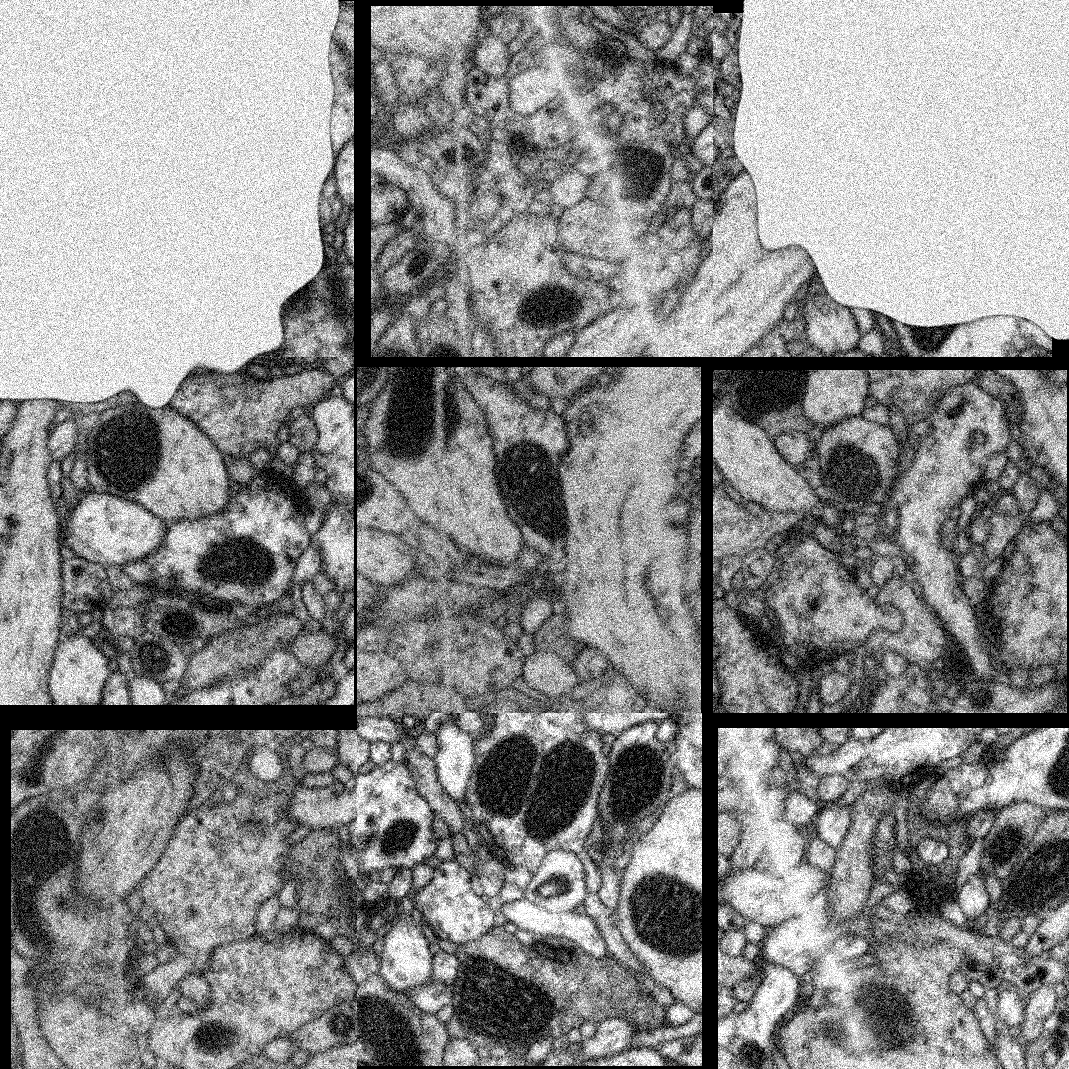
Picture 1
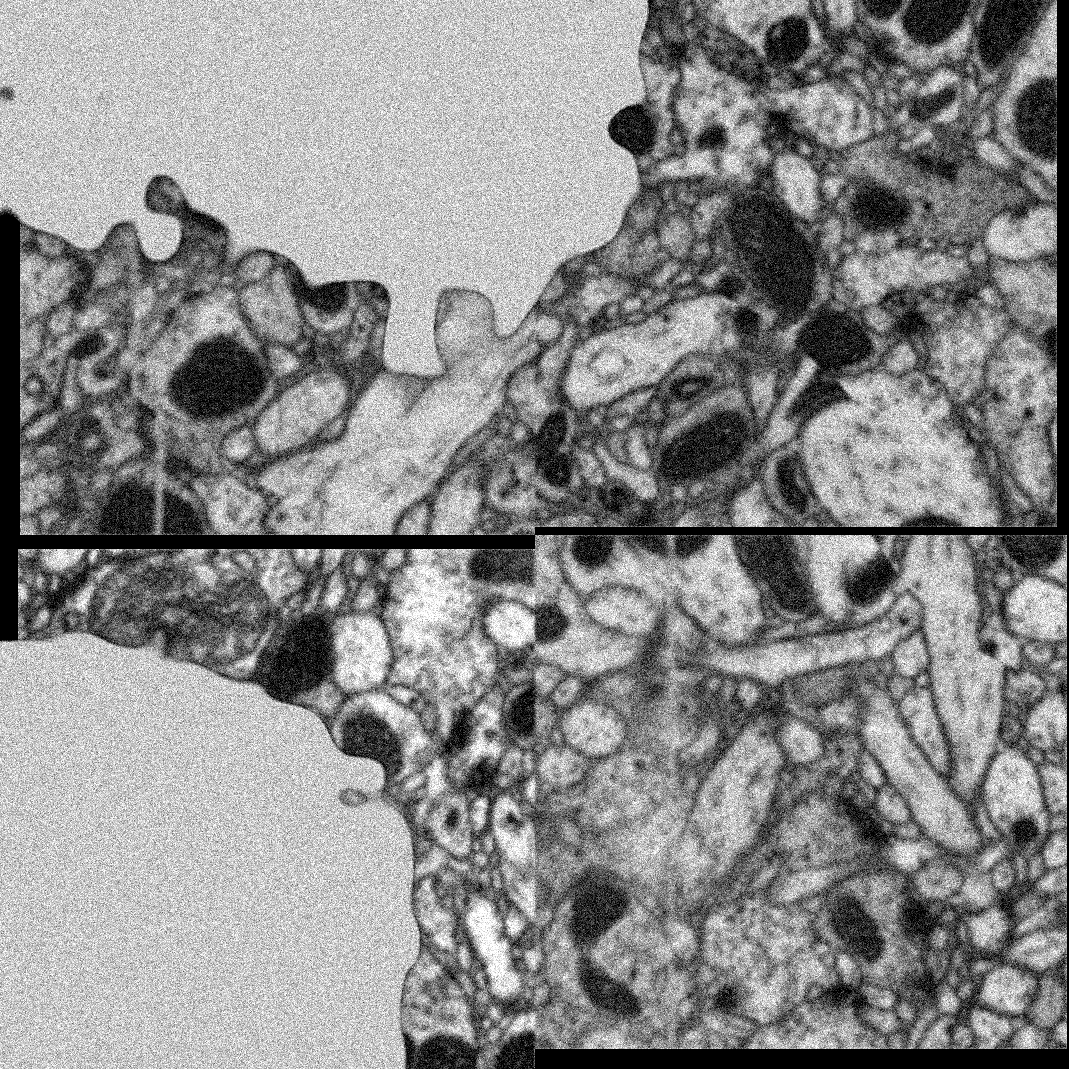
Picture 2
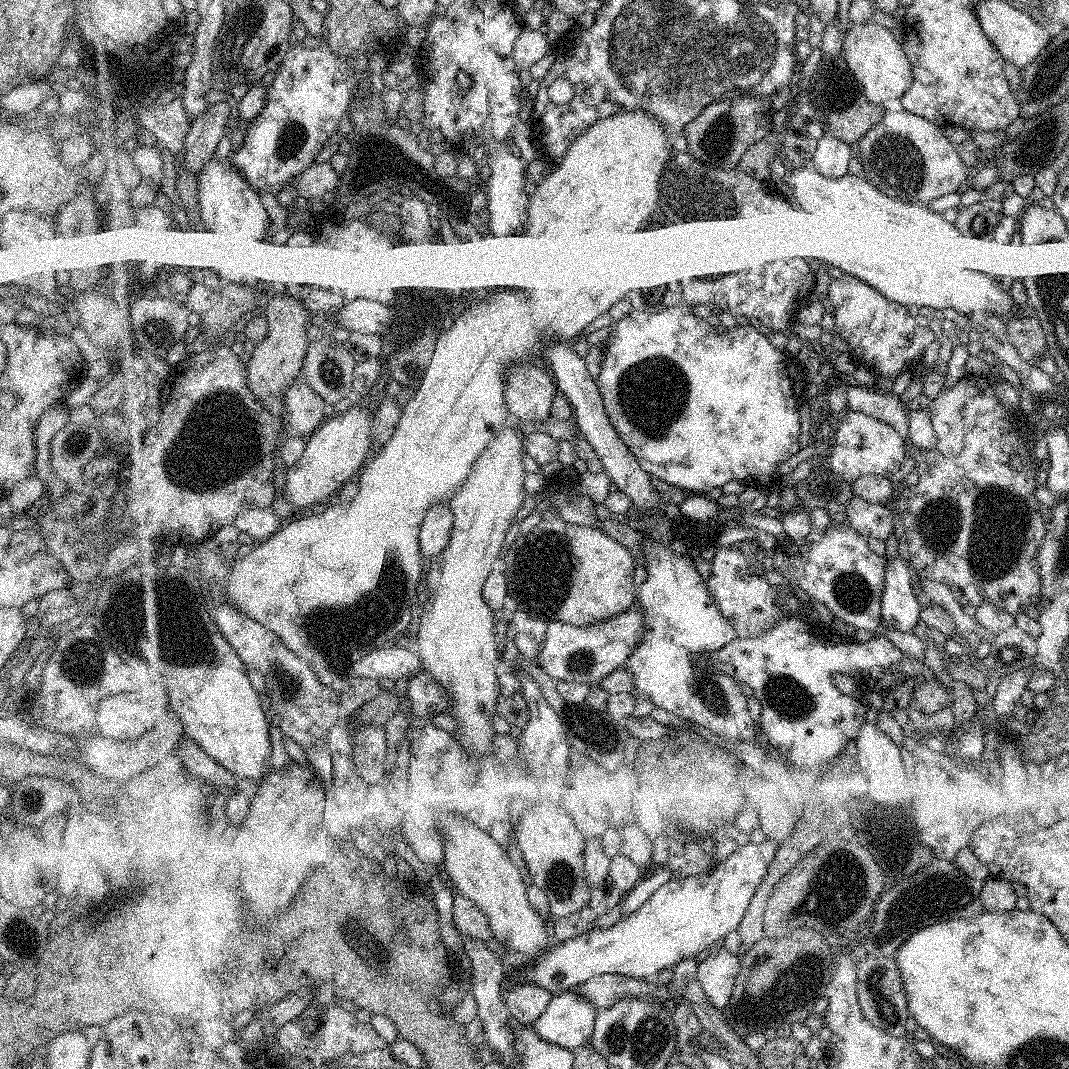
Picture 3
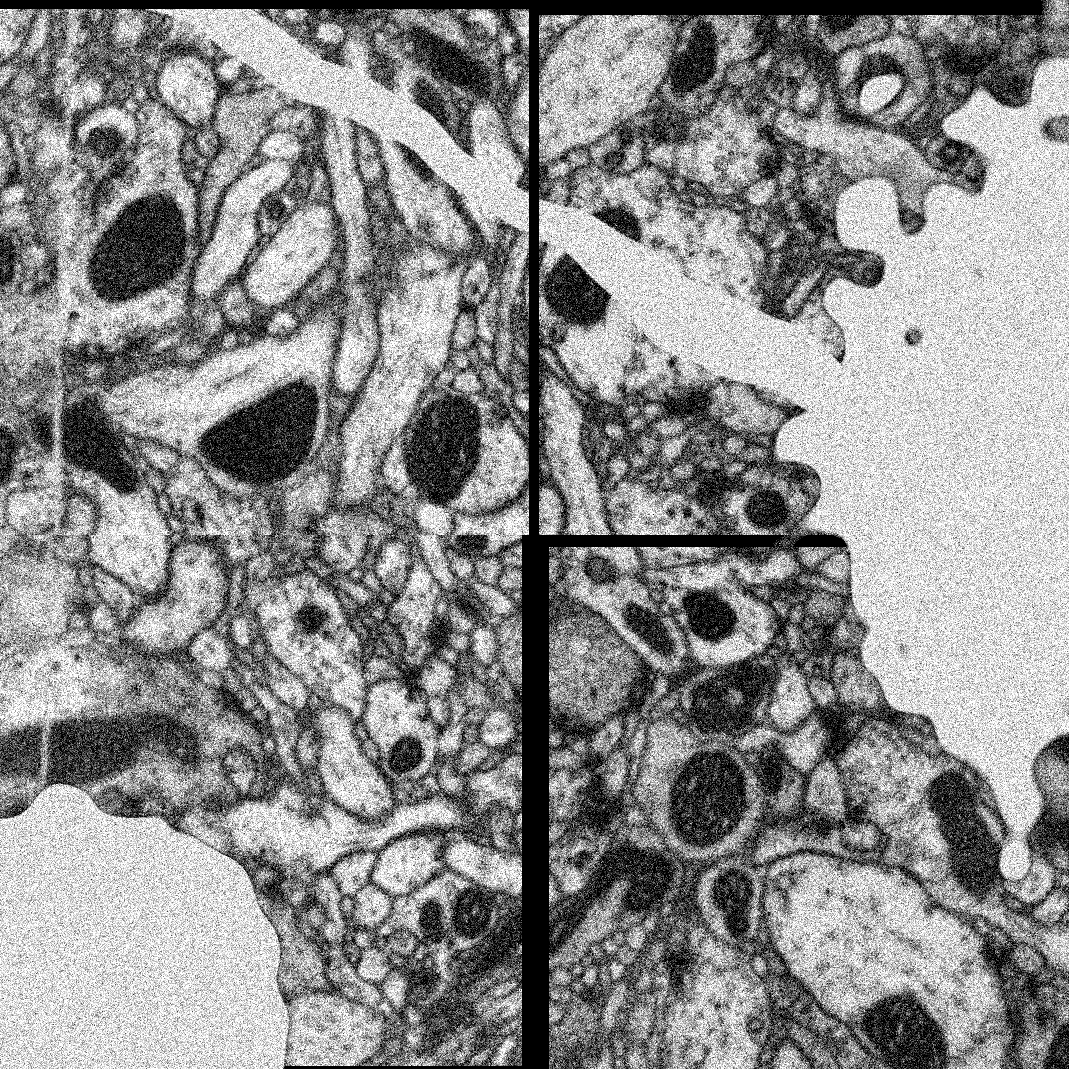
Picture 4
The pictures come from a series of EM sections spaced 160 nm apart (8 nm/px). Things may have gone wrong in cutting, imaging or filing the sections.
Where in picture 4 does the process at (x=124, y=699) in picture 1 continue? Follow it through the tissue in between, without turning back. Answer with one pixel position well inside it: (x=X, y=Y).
(x=437, y=677)

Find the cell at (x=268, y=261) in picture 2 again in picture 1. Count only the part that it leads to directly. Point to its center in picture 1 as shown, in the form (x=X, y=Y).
(x=570, y=188)

